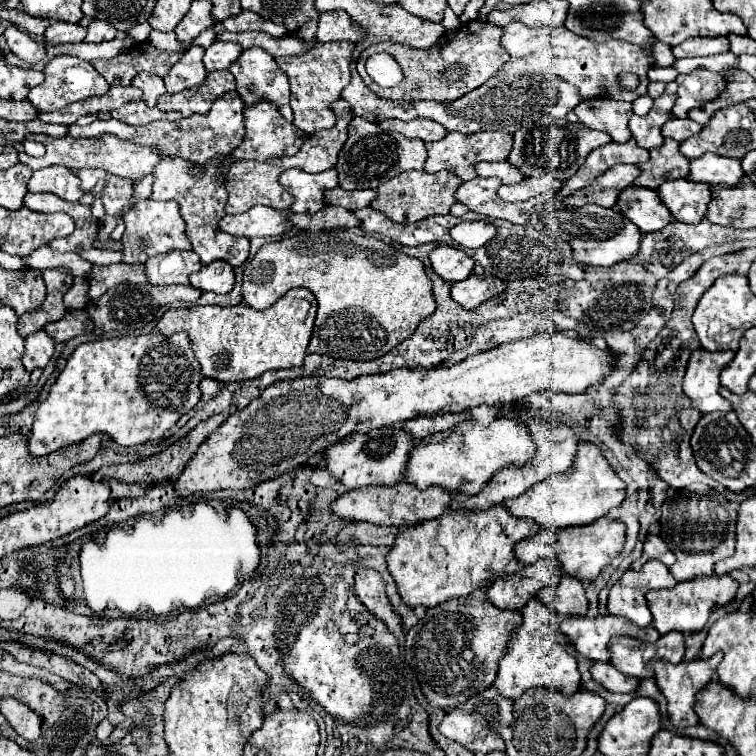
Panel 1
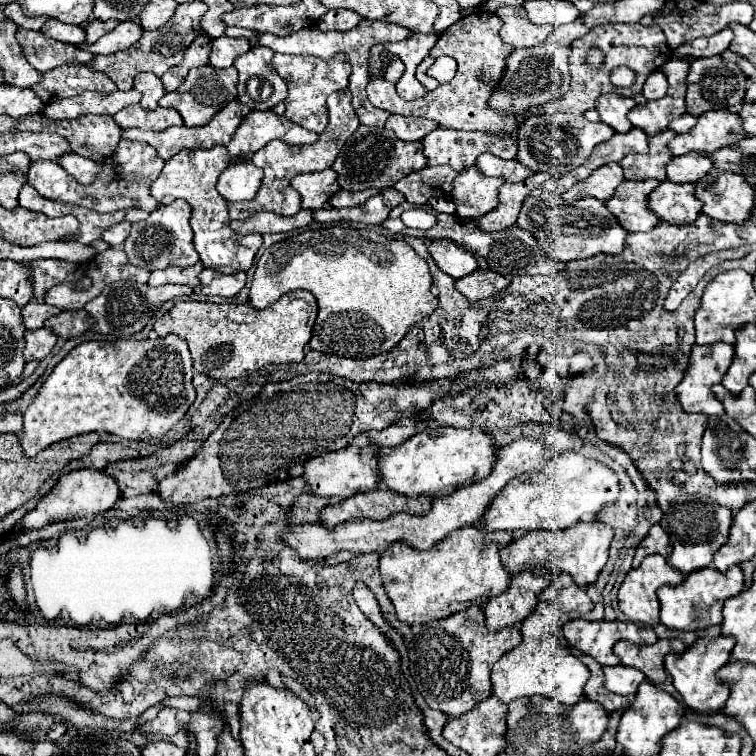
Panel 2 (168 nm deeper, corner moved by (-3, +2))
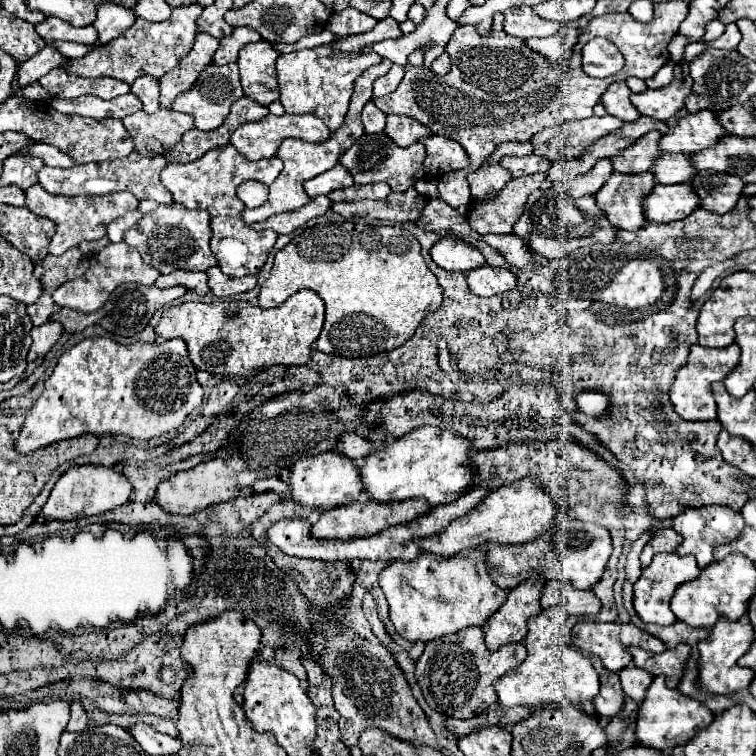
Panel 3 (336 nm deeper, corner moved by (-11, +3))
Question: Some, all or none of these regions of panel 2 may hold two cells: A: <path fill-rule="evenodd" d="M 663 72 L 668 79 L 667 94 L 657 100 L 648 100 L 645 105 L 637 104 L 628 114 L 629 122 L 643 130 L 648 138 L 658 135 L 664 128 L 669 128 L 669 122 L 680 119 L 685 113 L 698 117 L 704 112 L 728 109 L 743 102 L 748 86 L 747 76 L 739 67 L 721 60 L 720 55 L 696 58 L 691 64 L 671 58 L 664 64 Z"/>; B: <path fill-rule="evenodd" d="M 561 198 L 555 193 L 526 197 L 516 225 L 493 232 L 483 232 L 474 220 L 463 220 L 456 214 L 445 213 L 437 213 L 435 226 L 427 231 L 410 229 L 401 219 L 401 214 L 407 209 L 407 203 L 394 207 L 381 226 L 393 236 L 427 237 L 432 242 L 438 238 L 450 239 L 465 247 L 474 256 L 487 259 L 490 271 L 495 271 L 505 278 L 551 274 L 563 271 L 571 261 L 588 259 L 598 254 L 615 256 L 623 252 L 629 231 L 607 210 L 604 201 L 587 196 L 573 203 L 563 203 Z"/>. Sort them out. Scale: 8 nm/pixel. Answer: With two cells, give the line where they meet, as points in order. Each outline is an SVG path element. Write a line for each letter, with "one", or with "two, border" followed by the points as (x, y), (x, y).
A: two, border (690, 64), (684, 79), (684, 104), (687, 112)
B: two, border (515, 225), (526, 229), (549, 255), (565, 264)

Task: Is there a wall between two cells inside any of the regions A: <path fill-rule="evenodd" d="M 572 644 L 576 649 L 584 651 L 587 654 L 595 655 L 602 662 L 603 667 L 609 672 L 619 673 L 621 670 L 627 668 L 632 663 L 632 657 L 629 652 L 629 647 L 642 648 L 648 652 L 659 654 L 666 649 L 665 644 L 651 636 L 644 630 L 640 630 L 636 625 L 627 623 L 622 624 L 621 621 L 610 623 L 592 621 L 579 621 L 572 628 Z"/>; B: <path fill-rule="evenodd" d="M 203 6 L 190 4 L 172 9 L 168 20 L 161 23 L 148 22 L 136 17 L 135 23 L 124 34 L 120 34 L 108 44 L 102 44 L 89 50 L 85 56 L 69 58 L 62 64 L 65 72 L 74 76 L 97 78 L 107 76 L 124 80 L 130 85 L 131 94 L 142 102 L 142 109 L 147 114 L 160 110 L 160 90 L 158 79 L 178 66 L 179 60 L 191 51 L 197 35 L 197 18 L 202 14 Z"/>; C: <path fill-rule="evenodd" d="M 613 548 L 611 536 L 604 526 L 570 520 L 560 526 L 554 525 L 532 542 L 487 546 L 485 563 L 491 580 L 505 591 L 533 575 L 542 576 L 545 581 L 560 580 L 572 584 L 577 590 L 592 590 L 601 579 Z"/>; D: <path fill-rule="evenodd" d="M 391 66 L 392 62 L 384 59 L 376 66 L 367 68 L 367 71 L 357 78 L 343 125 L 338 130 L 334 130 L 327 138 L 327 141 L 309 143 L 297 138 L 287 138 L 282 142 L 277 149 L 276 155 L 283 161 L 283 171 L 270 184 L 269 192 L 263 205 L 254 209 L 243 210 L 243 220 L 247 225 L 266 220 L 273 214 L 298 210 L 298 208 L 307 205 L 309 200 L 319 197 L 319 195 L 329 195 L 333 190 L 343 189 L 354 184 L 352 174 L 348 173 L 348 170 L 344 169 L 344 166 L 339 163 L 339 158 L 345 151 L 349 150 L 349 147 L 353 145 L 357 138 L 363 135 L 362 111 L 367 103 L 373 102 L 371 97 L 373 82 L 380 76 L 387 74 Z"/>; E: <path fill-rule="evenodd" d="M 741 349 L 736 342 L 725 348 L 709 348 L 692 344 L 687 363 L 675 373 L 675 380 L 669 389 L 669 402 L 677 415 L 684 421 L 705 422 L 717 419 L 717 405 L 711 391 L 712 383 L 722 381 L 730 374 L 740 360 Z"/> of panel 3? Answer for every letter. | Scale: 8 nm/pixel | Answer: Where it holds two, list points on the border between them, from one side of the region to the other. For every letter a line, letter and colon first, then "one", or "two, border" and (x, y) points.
A: one
B: two, border (157, 79), (150, 75), (141, 75), (129, 84)
C: one
D: two, border (338, 163), (307, 179), (302, 184), (304, 191), (311, 198)
E: one

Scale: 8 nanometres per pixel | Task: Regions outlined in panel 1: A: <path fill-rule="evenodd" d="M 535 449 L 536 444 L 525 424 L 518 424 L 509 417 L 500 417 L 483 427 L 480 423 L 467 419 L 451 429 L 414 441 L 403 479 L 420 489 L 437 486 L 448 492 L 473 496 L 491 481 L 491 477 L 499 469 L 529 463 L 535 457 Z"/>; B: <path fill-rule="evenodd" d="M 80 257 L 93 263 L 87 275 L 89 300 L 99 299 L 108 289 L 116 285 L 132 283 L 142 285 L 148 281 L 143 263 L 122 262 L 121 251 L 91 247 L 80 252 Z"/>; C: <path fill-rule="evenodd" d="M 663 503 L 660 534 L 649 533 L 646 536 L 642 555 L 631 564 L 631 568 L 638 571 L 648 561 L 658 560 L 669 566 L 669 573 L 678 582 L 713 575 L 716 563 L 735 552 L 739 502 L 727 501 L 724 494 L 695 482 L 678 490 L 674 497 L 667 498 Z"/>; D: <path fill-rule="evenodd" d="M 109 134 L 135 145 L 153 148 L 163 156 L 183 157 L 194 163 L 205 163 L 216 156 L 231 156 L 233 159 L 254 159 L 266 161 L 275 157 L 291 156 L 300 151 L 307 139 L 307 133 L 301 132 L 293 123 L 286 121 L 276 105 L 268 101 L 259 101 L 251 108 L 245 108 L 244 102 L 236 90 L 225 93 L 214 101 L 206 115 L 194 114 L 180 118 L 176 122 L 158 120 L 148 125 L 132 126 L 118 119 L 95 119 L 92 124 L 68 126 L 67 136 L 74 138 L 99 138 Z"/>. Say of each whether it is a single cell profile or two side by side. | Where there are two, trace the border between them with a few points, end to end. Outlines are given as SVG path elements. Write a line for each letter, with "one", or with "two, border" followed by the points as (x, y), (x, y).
A: one
B: two, border (121, 262), (107, 264), (93, 265)
C: two, border (658, 536), (665, 542), (674, 557), (670, 566)
D: two, border (245, 108), (242, 114), (244, 134), (240, 142), (231, 151), (231, 155)

